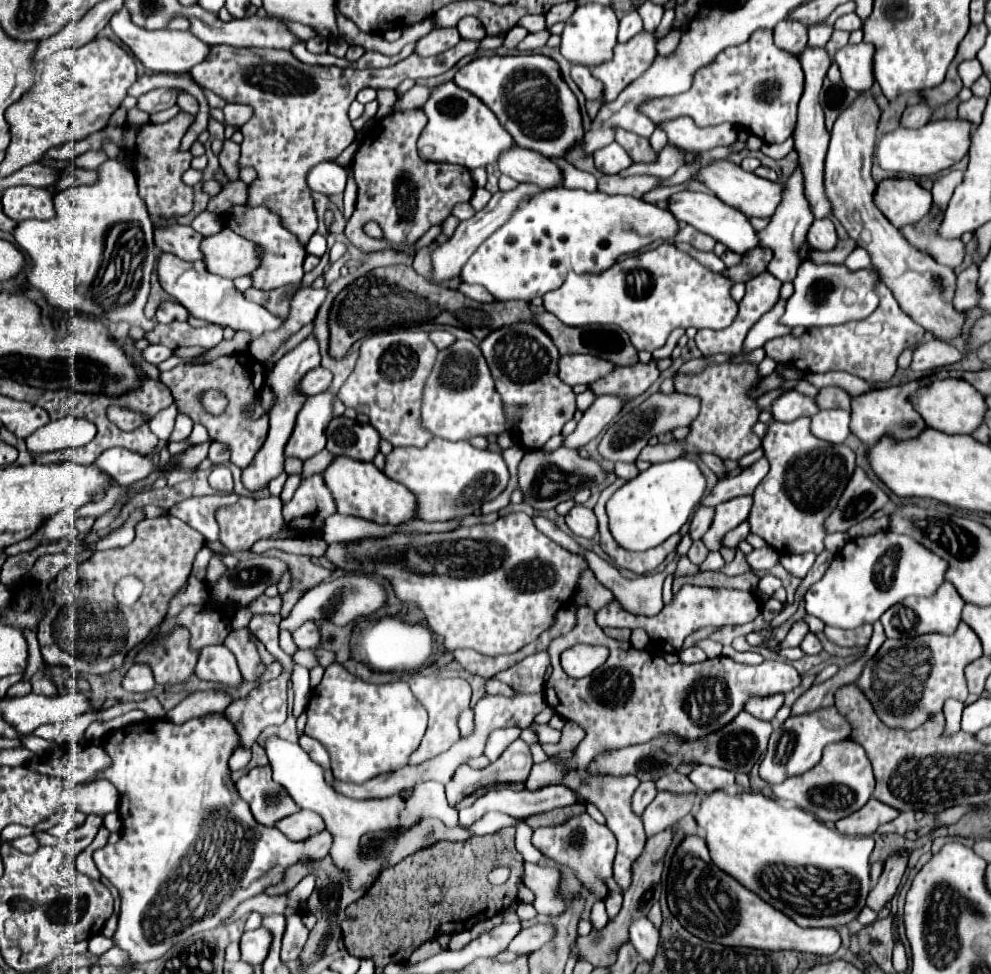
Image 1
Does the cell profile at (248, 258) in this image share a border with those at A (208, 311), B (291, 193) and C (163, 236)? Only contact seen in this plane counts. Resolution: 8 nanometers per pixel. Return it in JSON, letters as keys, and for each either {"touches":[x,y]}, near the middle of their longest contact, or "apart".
{"A":{"touches":[214,273]},"B":"apart","C":{"touches":[200,248]}}

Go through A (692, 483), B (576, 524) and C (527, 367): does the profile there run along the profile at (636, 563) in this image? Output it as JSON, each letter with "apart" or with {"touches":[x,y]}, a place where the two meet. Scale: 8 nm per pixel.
{"A":{"touches":[615,540]},"B":{"touches":[596,519]},"C":"apart"}

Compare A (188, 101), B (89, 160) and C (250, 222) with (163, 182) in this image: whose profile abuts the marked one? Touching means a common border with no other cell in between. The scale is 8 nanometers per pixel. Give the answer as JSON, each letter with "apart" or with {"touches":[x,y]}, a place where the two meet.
{"A":{"touches":[188,112]},"B":{"touches":[88,150]},"C":"apart"}

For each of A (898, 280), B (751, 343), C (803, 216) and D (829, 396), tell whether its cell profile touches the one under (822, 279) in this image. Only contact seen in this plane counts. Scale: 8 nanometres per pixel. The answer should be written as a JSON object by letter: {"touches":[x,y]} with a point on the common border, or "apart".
{"A":{"touches":[876,272]},"B":{"touches":[783,315]},"C":{"touches":[796,270]},"D":"apart"}

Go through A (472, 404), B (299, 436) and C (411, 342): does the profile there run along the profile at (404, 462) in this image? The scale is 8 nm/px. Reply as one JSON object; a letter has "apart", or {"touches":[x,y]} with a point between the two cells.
{"A":{"touches":[449,439]},"B":"apart","C":{"touches":[413,445]}}

